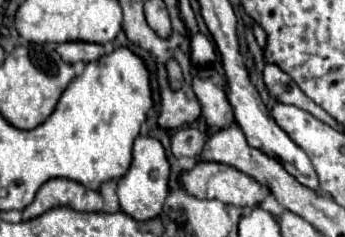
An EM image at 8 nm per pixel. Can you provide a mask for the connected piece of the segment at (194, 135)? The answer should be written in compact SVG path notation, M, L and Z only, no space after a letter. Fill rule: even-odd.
M183 127L171 137L171 153L175 157L197 157L205 145L205 135L197 127Z

